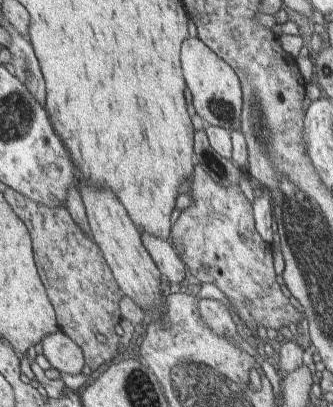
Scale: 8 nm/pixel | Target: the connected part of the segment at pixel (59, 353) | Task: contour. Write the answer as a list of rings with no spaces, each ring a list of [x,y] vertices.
[[[62,331],[47,335],[43,339],[42,351],[52,368],[60,373],[76,375],[85,365],[85,357],[79,345]]]

